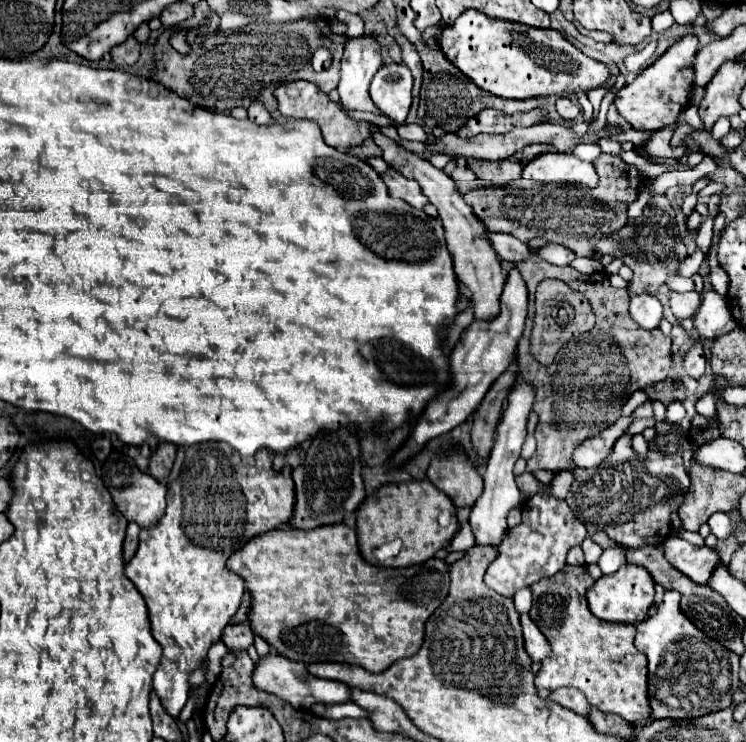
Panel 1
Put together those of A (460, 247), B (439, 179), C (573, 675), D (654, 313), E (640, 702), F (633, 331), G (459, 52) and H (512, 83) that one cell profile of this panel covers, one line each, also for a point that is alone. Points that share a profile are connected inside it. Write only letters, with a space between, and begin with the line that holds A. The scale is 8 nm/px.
A B
C E
D
F
G H

